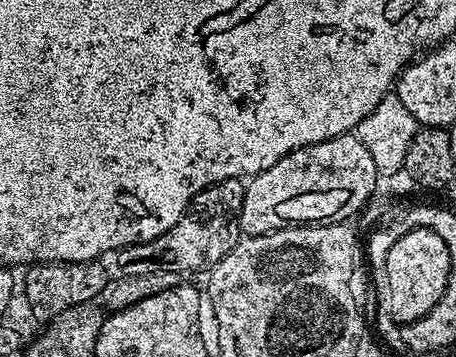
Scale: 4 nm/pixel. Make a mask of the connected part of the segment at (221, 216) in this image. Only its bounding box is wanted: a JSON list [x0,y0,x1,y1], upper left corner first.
[113,178,246,276]

